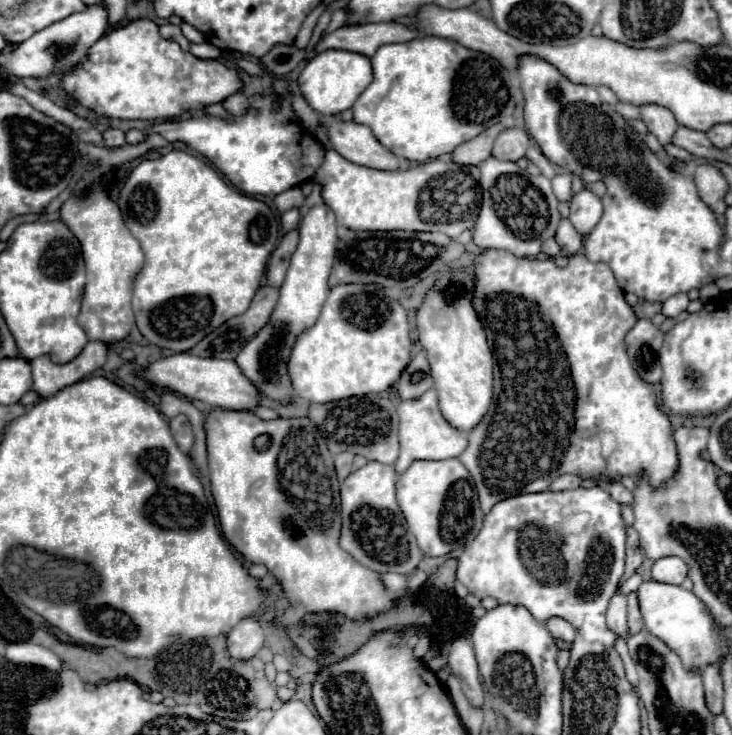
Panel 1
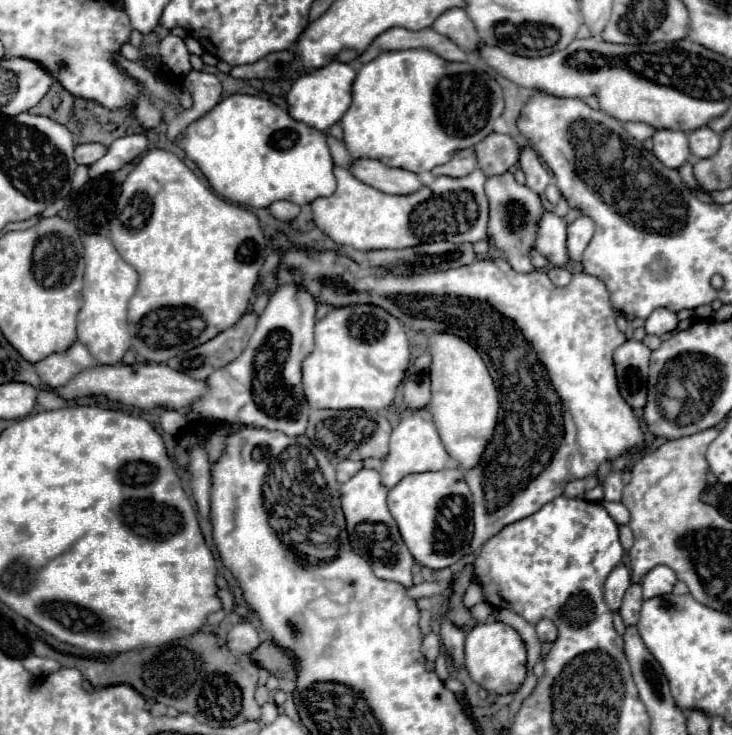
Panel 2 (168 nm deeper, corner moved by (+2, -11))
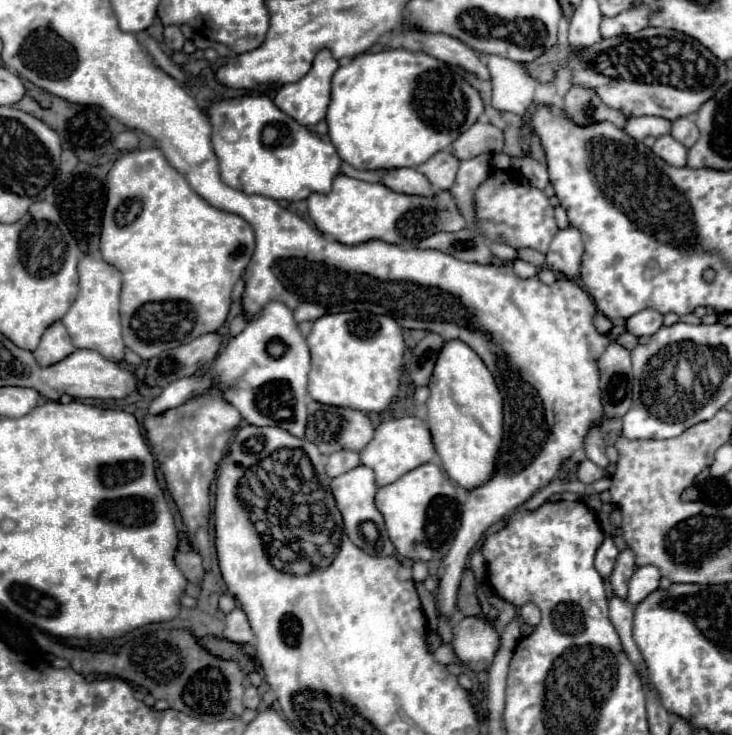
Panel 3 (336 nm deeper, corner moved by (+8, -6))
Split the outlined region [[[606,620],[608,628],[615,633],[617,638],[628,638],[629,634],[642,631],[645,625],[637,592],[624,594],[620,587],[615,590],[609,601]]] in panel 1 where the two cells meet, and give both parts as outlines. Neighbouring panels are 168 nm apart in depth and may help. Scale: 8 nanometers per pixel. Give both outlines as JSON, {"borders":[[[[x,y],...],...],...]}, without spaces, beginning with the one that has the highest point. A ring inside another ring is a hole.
{"borders":[[[[620,587],[615,590],[609,601],[606,620],[608,628],[615,633],[617,638],[628,638],[627,594],[624,594]]],[[[636,591],[627,594],[627,623],[629,634],[638,633],[645,628]]]]}

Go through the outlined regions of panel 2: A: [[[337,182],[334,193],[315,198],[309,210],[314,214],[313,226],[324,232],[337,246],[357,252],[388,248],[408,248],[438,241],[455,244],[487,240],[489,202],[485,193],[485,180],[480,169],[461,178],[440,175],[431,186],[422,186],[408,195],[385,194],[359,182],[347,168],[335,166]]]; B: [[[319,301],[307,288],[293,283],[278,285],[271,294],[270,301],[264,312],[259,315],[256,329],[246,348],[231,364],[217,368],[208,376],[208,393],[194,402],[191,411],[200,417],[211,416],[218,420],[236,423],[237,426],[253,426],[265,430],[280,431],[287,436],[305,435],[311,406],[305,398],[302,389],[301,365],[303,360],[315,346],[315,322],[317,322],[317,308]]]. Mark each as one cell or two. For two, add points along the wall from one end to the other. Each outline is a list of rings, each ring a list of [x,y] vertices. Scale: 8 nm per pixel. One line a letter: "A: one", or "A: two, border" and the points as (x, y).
A: one
B: one

